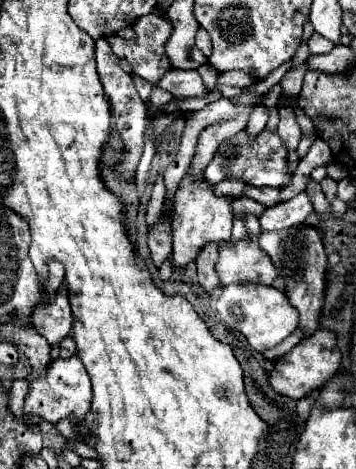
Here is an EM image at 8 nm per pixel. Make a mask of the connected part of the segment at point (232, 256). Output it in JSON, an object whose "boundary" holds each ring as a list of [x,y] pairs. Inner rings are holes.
{"boundary":[[[247,214],[245,228],[247,236],[239,240],[237,246],[219,246],[219,260],[215,264],[219,280],[223,286],[229,286],[231,282],[261,282],[269,286],[277,278],[277,270],[271,264],[271,258],[267,258],[267,254],[257,244],[261,234],[259,218]]]}

